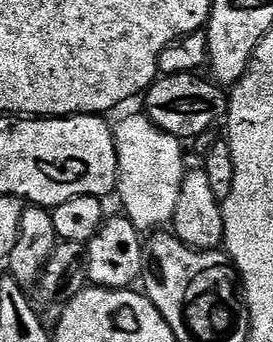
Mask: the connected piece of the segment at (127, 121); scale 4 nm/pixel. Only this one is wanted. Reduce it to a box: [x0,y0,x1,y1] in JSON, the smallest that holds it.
[113,113,185,233]

